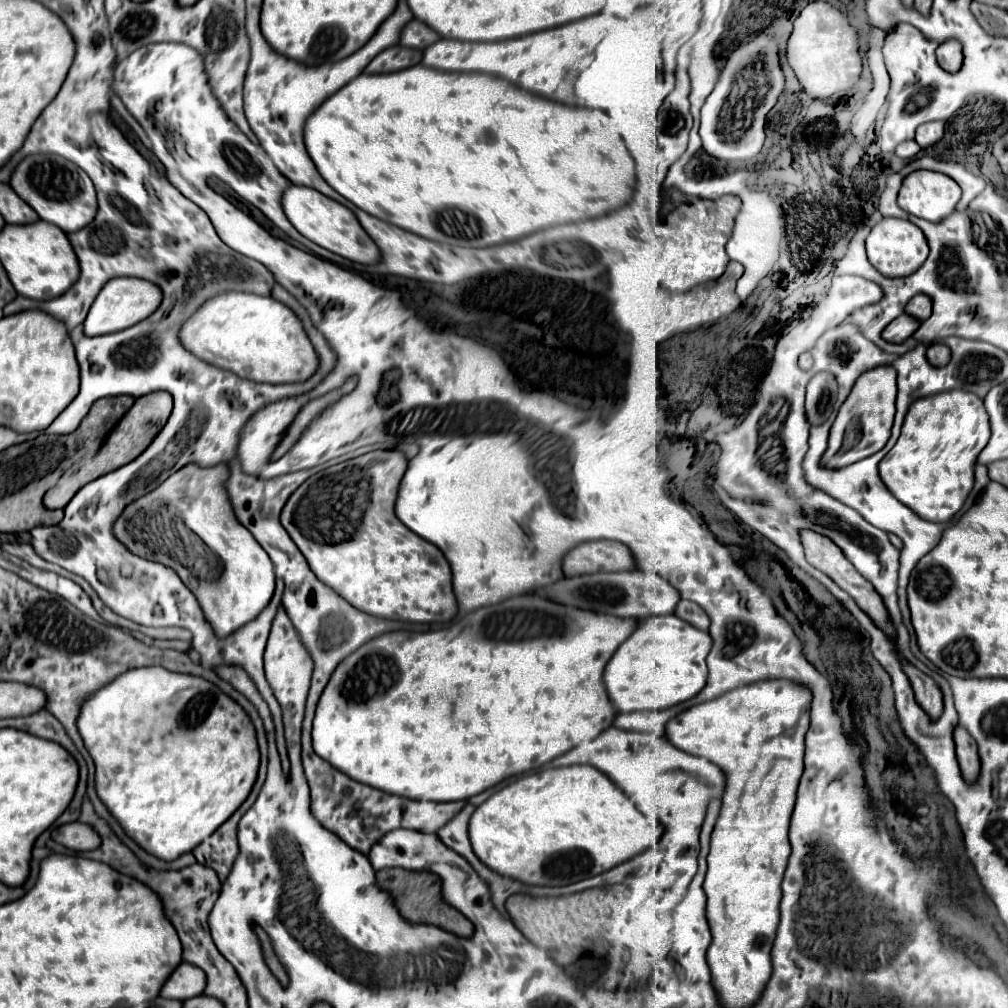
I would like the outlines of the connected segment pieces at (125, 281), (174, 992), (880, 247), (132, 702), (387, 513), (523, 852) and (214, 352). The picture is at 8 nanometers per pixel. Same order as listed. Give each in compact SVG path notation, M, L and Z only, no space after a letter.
M135 277L111 279L103 285L97 299L93 301L93 305L83 321L83 333L93 337L93 335L105 335L105 333L115 333L115 331L127 329L127 327L139 323L143 317L149 317L159 307L159 303L161 303L161 289L157 285L153 285L151 281L135 279Z
M181 963L171 977L165 981L163 989L161 989L161 997L167 999L177 999L177 1001L185 1001L191 997L197 997L199 993L203 993L207 985L205 973L191 965L191 963Z
M885 217L871 229L867 237L867 257L881 275L907 277L909 273L915 273L925 263L925 259L929 257L929 247L923 231L917 225L905 219Z
M163 667L129 669L81 701L77 729L95 761L97 795L123 831L141 849L161 861L175 861L215 833L247 799L257 779L259 747L255 729L247 713L233 699L229 699L229 727L225 713L227 695L219 687L203 677L171 673Z
M371 451L357 459L333 465L311 475L285 503L281 525L307 559L311 571L339 593L345 601L363 613L395 621L431 623L451 621L457 613L457 601L451 587L451 569L443 553L409 531L393 511L399 481L407 471L407 459L401 451Z
M569 765L543 769L519 777L483 805L475 809L469 819L469 841L483 865L491 871L517 879L525 885L569 885L587 877L609 871L611 867L643 853L645 849L659 843L661 833L651 833L647 819L631 799L615 785L607 775L591 765Z
M223 291L213 295L181 323L177 335L197 359L227 369L241 379L249 377L255 383L305 381L319 365L317 353L295 313L273 297L255 293Z

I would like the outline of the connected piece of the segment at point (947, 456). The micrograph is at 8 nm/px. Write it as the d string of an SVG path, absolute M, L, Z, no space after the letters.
M947 391L917 399L905 415L905 423L901 427L901 435L895 447L879 463L881 481L903 505L915 511L921 519L945 523L963 507L963 501L967 499L973 487L975 461L983 451L983 447L989 443L989 437L991 437L989 419L983 401L977 395L971 395L967 391Z

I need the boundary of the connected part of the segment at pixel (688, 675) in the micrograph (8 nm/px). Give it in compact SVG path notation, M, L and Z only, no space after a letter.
M653 615L641 619L635 633L627 637L605 667L605 687L613 707L623 711L667 709L697 695L707 681L705 657L711 637L677 615Z

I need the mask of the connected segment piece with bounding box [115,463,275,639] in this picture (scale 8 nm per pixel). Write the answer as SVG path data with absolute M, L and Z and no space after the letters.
M191 463L171 475L153 493L127 505L127 509L115 523L117 539L123 541L135 555L163 563L177 571L187 589L195 593L207 623L213 627L219 639L225 639L233 631L253 621L269 605L275 589L275 573L269 555L253 539L253 535L235 519L233 507L223 487L227 477L229 467L223 463L205 469Z

